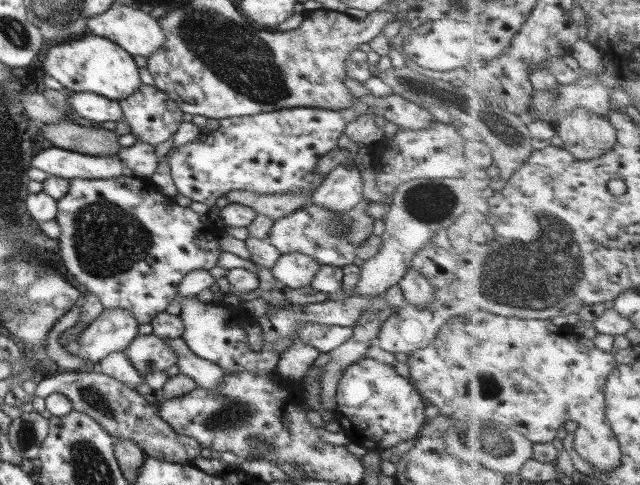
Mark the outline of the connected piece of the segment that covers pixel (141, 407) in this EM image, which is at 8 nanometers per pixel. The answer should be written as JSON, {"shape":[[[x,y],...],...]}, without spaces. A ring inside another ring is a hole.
{"shape":[[[99,370],[59,371],[56,375],[43,375],[36,382],[38,396],[44,399],[50,394],[57,393],[67,397],[74,411],[86,414],[98,422],[113,439],[129,439],[144,452],[145,456],[181,464],[191,463],[195,456],[200,456],[201,446],[194,438],[177,434],[158,416],[156,408],[149,405],[137,391],[101,374]],[[123,395],[125,408],[119,404]]]}

